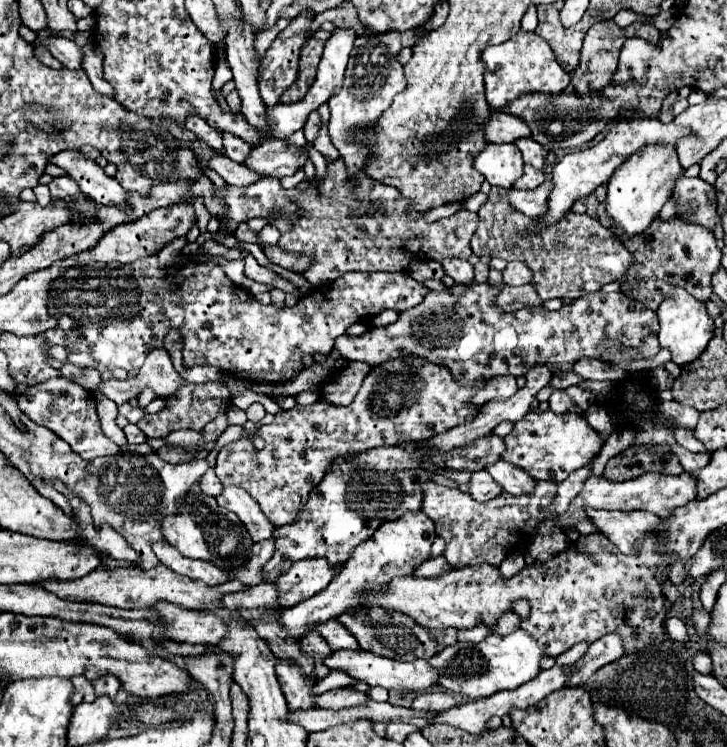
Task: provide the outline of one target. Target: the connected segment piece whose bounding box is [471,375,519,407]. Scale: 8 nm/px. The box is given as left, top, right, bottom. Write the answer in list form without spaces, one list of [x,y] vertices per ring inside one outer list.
[[[505,375],[505,377],[497,377],[495,381],[489,381],[485,387],[481,387],[475,395],[473,395],[473,399],[471,399],[471,403],[475,405],[475,407],[481,407],[481,405],[485,405],[487,401],[491,401],[491,399],[507,399],[507,397],[513,397],[515,393],[517,393],[517,383],[515,383],[515,379],[511,377],[511,375]]]

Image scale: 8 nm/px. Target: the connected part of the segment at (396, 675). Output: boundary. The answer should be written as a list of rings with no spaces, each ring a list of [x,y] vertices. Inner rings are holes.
[[[359,649],[357,653],[353,651],[341,651],[341,653],[331,653],[329,657],[325,657],[325,665],[331,669],[331,671],[343,671],[347,673],[349,677],[357,679],[357,681],[363,681],[367,685],[379,685],[379,687],[385,687],[385,689],[399,689],[399,691],[425,691],[429,689],[431,685],[435,685],[437,677],[439,677],[439,671],[433,669],[425,659],[415,659],[415,661],[393,661],[393,659],[385,659],[385,657],[379,657],[375,653],[369,653],[369,651],[363,651]]]

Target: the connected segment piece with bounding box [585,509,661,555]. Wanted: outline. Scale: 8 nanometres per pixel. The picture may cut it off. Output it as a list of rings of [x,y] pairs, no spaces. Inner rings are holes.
[[[585,509],[585,513],[589,513],[589,521],[597,527],[597,531],[603,533],[625,555],[637,553],[635,549],[637,537],[645,537],[645,533],[651,533],[661,525],[659,517],[645,511],[613,513],[613,511],[601,511],[601,509],[599,511]]]

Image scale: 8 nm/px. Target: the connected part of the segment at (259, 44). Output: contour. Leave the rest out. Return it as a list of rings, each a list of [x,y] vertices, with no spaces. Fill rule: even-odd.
[[[281,19],[277,21],[277,25],[273,25],[273,29],[265,29],[263,33],[257,33],[257,39],[255,39],[255,49],[259,53],[259,57],[265,55],[265,51],[269,49],[269,45],[273,43],[273,39],[291,23],[291,19]]]

